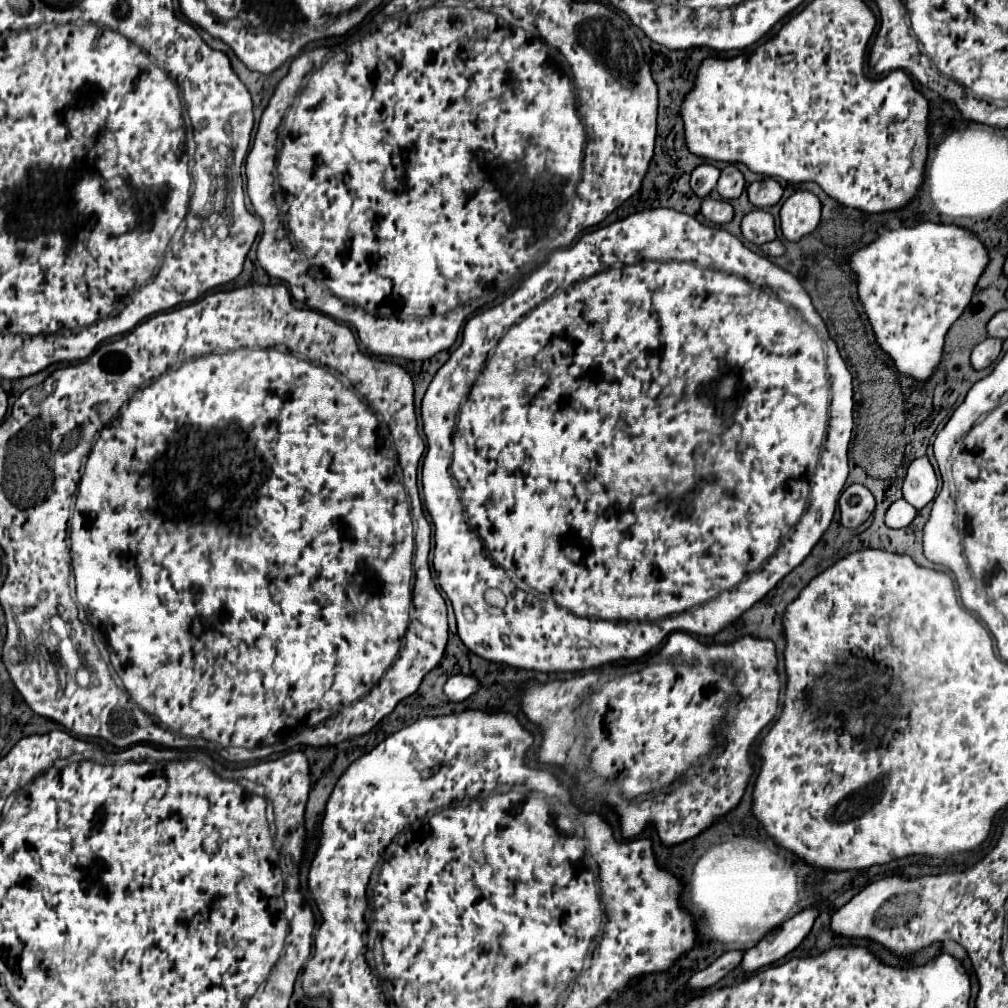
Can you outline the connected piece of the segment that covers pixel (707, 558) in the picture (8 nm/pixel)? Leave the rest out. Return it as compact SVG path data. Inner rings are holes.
M655 208L655 210L643 210L643 212L635 212L635 214L631 214L631 216L627 216L627 218L623 218L623 220L619 220L619 222L613 222L613 224L609 224L609 226L603 226L603 228L599 228L599 230L593 230L593 232L587 232L587 234L583 234L583 238L579 238L579 242L577 242L577 244L575 244L575 246L573 246L573 248L561 248L561 250L557 250L557 252L555 252L555 254L553 254L553 256L551 256L551 258L549 258L549 262L547 262L547 264L543 264L543 266L541 266L541 268L539 268L539 270L535 270L535 272L533 272L533 274L531 274L531 276L529 276L529 278L527 278L527 280L525 280L525 282L523 282L523 286L521 286L521 288L519 288L519 290L517 290L517 292L515 292L515 294L513 294L513 296L509 296L509 298L507 298L507 300L505 300L505 302L501 302L501 304L497 304L497 306L493 306L493 308L489 308L489 310L485 310L485 312L479 312L479 314L477 314L477 316L473 316L473 318L471 318L471 320L469 320L469 322L467 322L467 324L465 324L465 330L463 330L463 342L461 342L461 346L459 346L459 348L457 348L457 350L455 350L455 352L453 352L453 354L451 354L451 358L449 358L449 360L447 360L447 362L445 362L445 364L443 364L443 366L441 366L441 368L439 368L439 372L437 372L437 374L435 374L435 378L433 378L433 380L431 380L431 384L429 384L429 388L427 388L427 392L425 392L425 398L423 398L423 404L421 404L421 418L423 418L423 432L425 432L425 436L427 436L427 440L429 440L429 442L427 442L427 444L429 444L429 454L425 454L425 460L423 460L423 500L425 500L425 506L427 506L427 512L429 512L429 514L431 514L431 520L433 520L433 524L435 524L435 550L433 550L433 566L435 566L435 580L437 580L437 582L439 582L439 586L441 586L441 590L443 590L443 592L445 592L445 594L447 594L447 598L449 598L449 600L451 600L451 604L453 604L453 610L455 610L455 616L457 616L457 628L459 628L459 638L461 638L461 640L463 640L463 644L465 644L465 646L467 646L467 648L469 648L469 650L471 650L471 652L473 652L473 654L477 654L477 656L481 656L481 658L485 658L485 660L491 660L491 662L501 662L501 664L507 664L507 666L511 666L511 668L521 668L521 670L523 670L523 668L525 668L525 670L537 670L537 672L581 672L581 670L591 670L591 668L599 668L599 666L603 666L603 664L609 664L609 662L617 662L617 660L635 660L635 658L641 658L641 656L645 656L645 654L647 654L647 652L649 652L649 650L653 650L653 648L655 648L655 646L659 646L659 644L661 644L661 642L663 642L663 640L665 640L665 638L667 638L667 634L669 634L669 632L675 632L675 630L683 630L683 632L689 632L689 634L697 634L697 636L713 636L713 634L717 634L717 632L719 632L719 630L723 630L723 628L725 628L725 626L729 626L729 624L733 624L733 622L735 622L735 620L737 620L737 618L739 618L739 616L741 616L741 614L743 614L743 612L745 612L745 610L749 610L749 608L751 608L751 606L753 606L753 604L755 604L755 602L759 602L759 600L761 600L761 598L763 598L763 596L765 596L765 594L767 594L767 592L769 592L769 590L771 590L771 588L773 588L773 586L775 586L775 584L777 584L777 582L779 582L779 580L781 580L781 578L785 578L785 576L787 576L787 574L789 574L789 572L791 572L791 570L793 570L793 568L795 568L795 566L799 566L799 564L801 564L801 562L803 562L803 560L805 560L805 558L807 558L807 556L809 556L809 554L811 554L811 550L813 550L813 546L815 546L815 544L817 544L817 542L819 542L819 538L821 538L821 536L823 536L823 532L825 532L825 530L827 530L827 528L829 528L829 524L831 524L831 520L833 520L833 517L834 517L834 514L835 514L835 510L837 510L837 502L839 502L839 496L841 496L841 492L843 492L843 486L845 486L845 480L847 480L847 476L849 476L849 460L847 460L847 452L849 452L849 442L851 442L851 434L853 434L853 424L855 424L855 418L853 418L853 384L851 384L851 382L853 382L853 378L851 378L851 374L849 374L849 370L847 370L847 366L845 366L845 362L843 362L843 358L841 358L841 354L839 354L839 349L838 349L838 347L837 347L837 344L835 344L835 342L833 342L833 340L831 340L831 338L829 338L829 332L827 332L827 328L825 328L825 322L823 322L823 318L821 318L821 316L819 316L819 312L817 312L817 310L815 310L815 308L813 308L813 304L811 304L811 298L809 298L809 294L807 294L807 292L805 292L805 288L803 288L803 286L801 286L801 282L799 282L799 280L797 280L797 278L795 278L795 276L793 276L793 274L791 274L791 272L787 272L787 270L783 270L783 268L779 268L779 266L777 266L777 264L773 264L773 262L769 262L769 260L767 260L767 258L763 258L763 256L759 256L759 254L755 254L755 252L751 252L751 250L749 250L749 248L747 248L747 246L745 246L745 244L743 244L743 242L741 242L741 240L739 240L739 238L737 238L737 236L733 236L733 234L729 234L729 232L728 232L728 231L727 231L727 230L726 230L726 229L724 229L724 228L723 228L723 227L718 227L718 226L715 226L715 227L710 227L710 226L703 226L703 224L701 224L701 222L697 222L697 220L695 220L695 218L693 218L693 216L689 216L689 214L683 214L683 212L677 212L677 210L671 210L671 208ZM649 258L673 258L673 260L667 260L667 262L657 262L657 260L649 260ZM455 412L461 412L461 424L459 424L459 422L457 422L457 424L455 424ZM497 564L499 564L499 566L501 566L501 568L505 568L505 570L511 570L511 572L515 572L515 576L517 576L517 578L519 578L519 580L523 580L523 582L525 582L525 584L527 584L527 586L533 586L533 590L537 590L537 592L539 592L539 594L545 594L545 596L535 596L535 594L533 594L533 592L521 592L521 590L517 590L517 598L519 598L519 602L517 602L517 608L515 608L515 610L497 610L497 608L493 608L493 606L489 606L489 604L485 604L485 600L483 600L483 590L485 590L485 588L491 588L491 586L495 586L495 588L497 588L497 586L501 586L501 582L499 582L499 580L503 580L503 574L501 574L501 576L499 576L499 566L497 566ZM465 604L469 604L469 606L471 606L471 608L473 608L473 610L475 610L475 612L477 612L477 620L475 620L475 622L467 622L467 620L465 620L465 616L463 616L463 606L465 606ZM615 622L649 622L649 624L615 624Z

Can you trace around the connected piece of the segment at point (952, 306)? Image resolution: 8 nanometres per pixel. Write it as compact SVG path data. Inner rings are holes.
M933 222L881 232L875 242L871 242L867 248L861 248L849 258L851 268L857 272L859 300L863 302L877 342L883 352L893 358L901 374L915 380L929 380L929 376L933 374L933 366L937 366L941 360L945 334L969 304L975 282L981 276L987 260L987 250L979 240L975 240L975 236L971 236L971 232L953 224L945 226Z

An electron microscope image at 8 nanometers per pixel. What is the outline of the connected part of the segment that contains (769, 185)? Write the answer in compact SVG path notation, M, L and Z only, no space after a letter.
M765 178L765 180L753 182L747 188L747 194L749 194L749 200L751 200L753 206L757 206L757 208L769 208L769 206L775 206L781 200L783 188L779 186L777 180Z

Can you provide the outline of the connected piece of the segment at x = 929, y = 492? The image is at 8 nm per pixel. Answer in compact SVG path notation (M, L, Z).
M927 456L911 462L903 482L903 498L911 502L917 510L929 504L937 492L937 476Z

